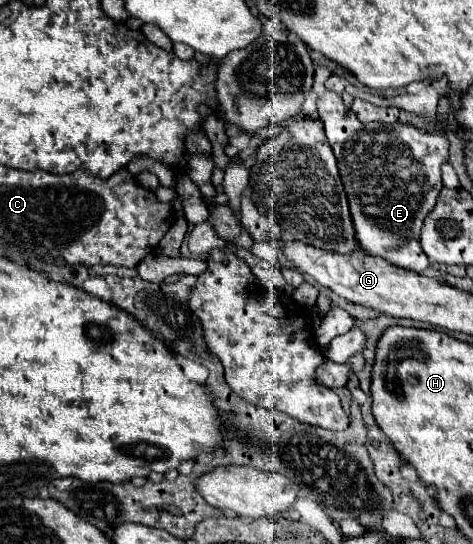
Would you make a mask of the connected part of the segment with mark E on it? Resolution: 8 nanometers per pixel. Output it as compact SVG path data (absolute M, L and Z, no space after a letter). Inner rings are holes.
M325 90L317 98L327 140L337 156L341 180L349 198L357 240L369 256L381 256L401 268L423 272L431 266L421 250L419 232L441 192L441 164L447 162L449 142L411 124L363 124L345 108L339 94Z

